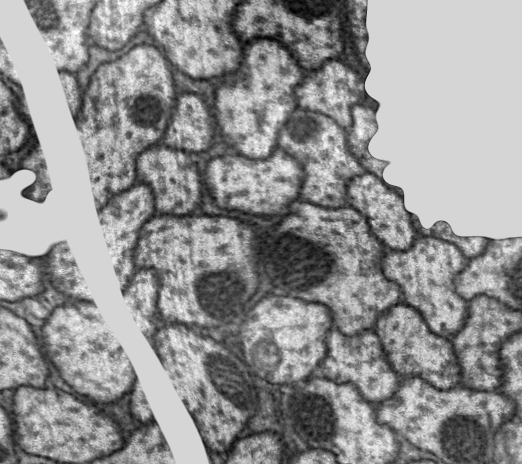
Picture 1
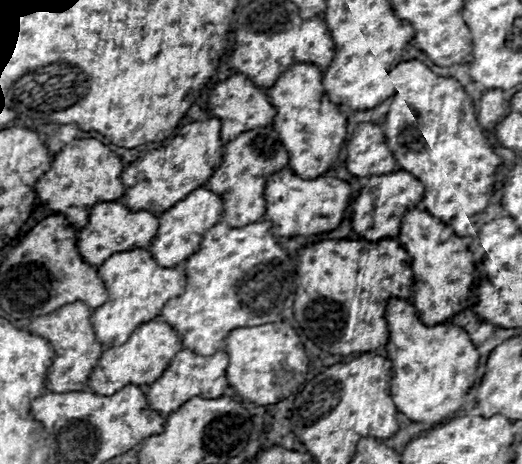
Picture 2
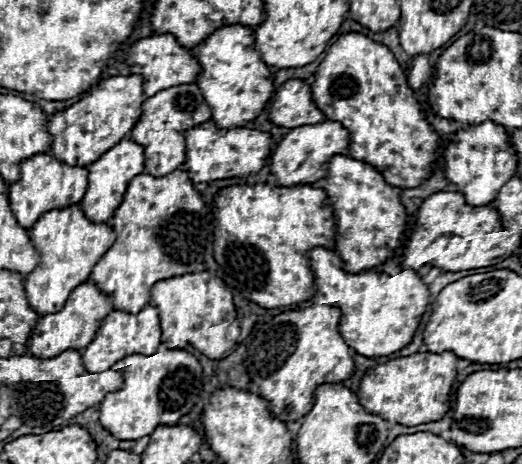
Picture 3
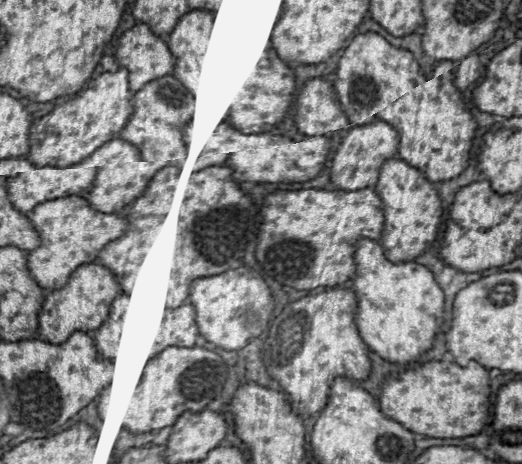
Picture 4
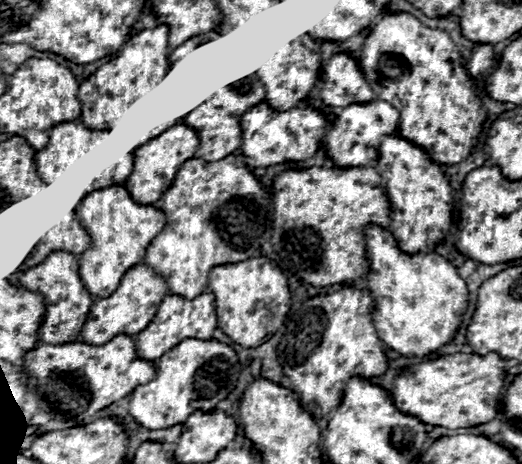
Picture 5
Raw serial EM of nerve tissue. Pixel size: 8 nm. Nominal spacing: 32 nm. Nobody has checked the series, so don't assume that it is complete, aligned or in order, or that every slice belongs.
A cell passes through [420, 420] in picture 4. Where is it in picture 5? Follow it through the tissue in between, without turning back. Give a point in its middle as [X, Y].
[457, 391]

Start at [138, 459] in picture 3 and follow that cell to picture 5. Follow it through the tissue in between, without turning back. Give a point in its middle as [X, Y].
[155, 462]

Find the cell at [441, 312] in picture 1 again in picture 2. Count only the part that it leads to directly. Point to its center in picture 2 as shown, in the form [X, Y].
[139, 288]

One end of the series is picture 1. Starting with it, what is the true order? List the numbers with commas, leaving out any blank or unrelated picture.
1, 2, 4, 5, 3

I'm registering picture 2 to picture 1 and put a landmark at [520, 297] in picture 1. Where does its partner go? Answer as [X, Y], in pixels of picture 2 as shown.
[42, 302]

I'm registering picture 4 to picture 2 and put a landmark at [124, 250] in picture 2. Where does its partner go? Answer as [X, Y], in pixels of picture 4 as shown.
[59, 197]

